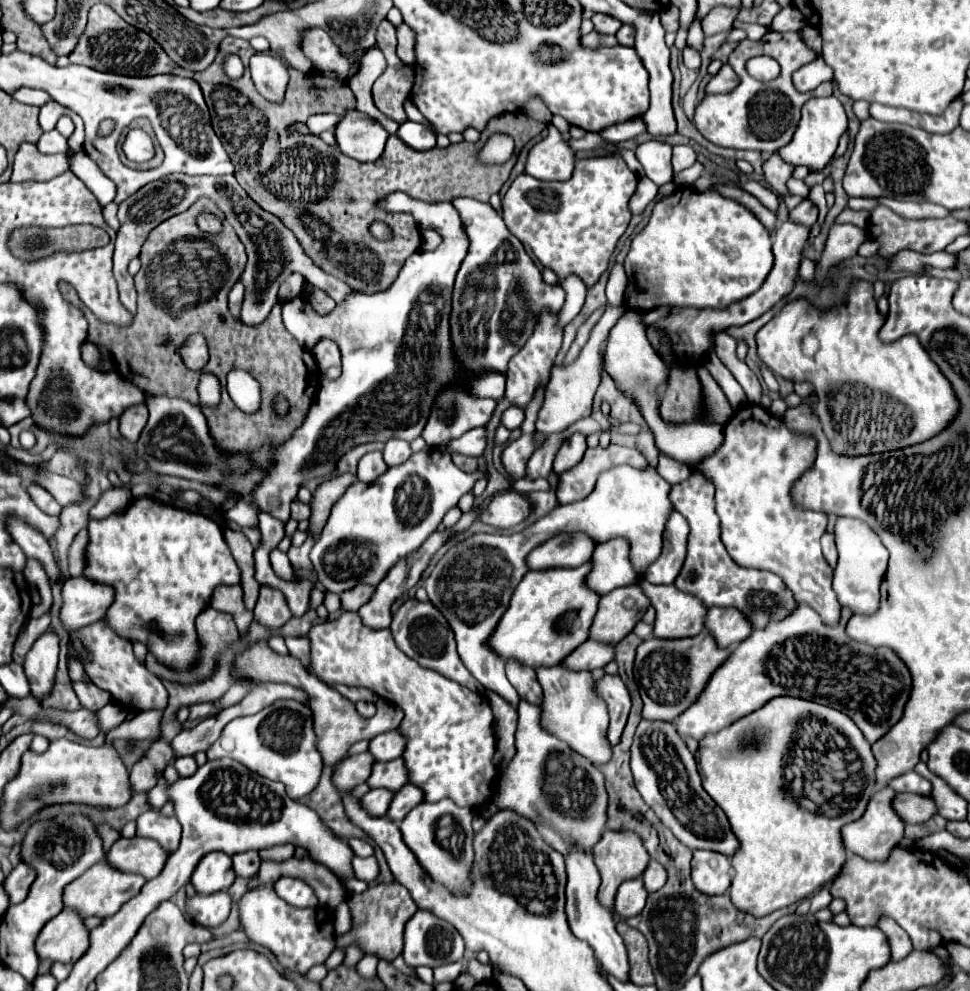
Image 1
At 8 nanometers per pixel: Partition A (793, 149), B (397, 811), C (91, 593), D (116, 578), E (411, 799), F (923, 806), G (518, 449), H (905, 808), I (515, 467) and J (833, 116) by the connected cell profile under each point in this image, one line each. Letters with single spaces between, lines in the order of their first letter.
A J
B E
C
D
F H
G I

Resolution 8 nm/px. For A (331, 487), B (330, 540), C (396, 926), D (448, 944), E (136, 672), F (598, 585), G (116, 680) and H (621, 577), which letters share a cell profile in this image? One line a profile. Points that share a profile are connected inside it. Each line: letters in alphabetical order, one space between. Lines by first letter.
A
B
C
D
E G
F H

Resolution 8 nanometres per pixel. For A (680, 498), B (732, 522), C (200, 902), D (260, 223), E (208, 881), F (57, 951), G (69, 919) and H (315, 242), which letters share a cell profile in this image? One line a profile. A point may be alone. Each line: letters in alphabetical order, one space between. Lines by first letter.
A
B
C
D
E
F G
H

